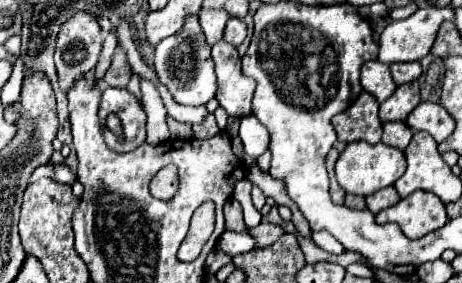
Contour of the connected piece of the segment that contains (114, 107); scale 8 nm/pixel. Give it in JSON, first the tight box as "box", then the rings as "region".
{"box":[100,87,146,151],"region":[[[106,87],[102,101],[100,101],[100,117],[106,117],[108,113],[118,113],[122,127],[124,127],[124,143],[116,143],[116,137],[110,135],[110,131],[104,133],[106,145],[112,151],[134,151],[146,141],[146,113],[140,105],[140,101],[128,91],[128,89],[116,89]]]}

